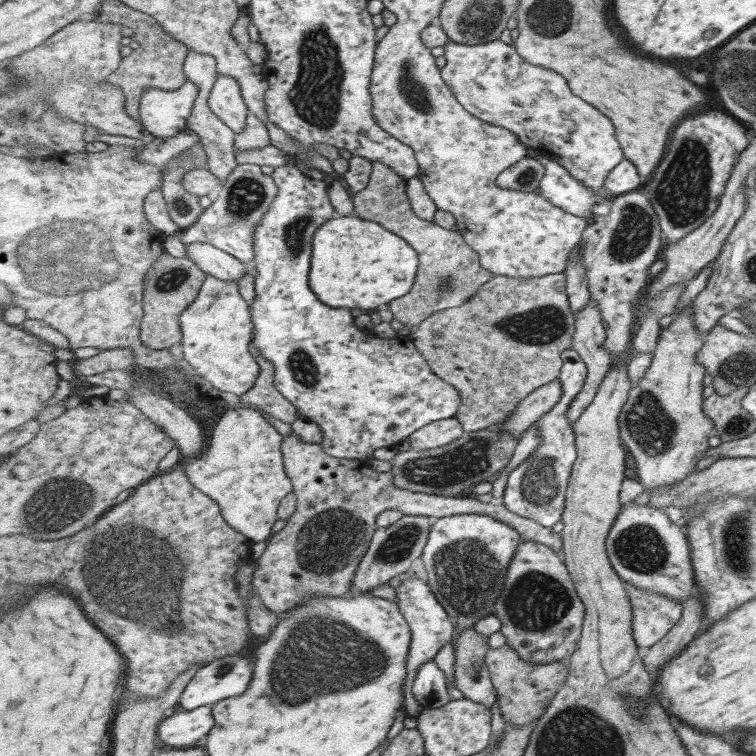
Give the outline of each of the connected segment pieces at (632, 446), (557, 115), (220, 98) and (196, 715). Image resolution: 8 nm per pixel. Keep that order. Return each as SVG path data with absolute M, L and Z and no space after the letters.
M693 301L674 317L673 322L659 335L654 360L647 373L638 382L620 415L620 434L628 452L636 462L636 477L647 491L673 487L695 472L697 462L709 450L709 438L717 436L715 422L704 411L703 380L707 376L705 366L698 361L698 355L705 344L705 334L699 331L693 320Z
M499 39L476 45L459 44L449 40L444 47L444 56L446 65L442 68L442 76L449 88L456 93L457 100L469 112L491 124L517 133L527 148L533 148L539 155L564 165L574 177L583 181L593 191L604 190L605 179L609 178L613 169L625 159L616 126L611 118L605 116L595 105L577 96L561 73L531 64L517 52L513 43L505 44Z
M220 75L209 96L209 106L213 112L239 134L247 126L250 110L245 104L242 88L235 77Z
M207 705L192 711L182 710L159 724L159 739L175 748L192 747L205 738L215 726L213 706Z

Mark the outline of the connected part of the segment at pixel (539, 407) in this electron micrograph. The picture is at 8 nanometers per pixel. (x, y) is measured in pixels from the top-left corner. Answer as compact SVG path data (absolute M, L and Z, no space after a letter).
M560 379L545 384L544 387L539 388L523 400L502 428L509 430L515 437L521 438L533 424L538 423L543 416L553 410L559 404L559 401L563 399L563 396L563 384Z

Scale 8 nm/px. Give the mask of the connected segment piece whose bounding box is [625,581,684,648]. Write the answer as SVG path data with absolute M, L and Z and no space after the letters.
M625 581L633 603L634 637L639 648L655 647L684 615L684 604L655 592L645 592Z

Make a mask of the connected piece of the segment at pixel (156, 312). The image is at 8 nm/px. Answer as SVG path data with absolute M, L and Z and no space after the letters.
M166 251L157 264L153 264L152 270L145 276L145 318L141 330L141 338L149 348L167 350L182 344L184 332L180 316L197 300L206 275L193 259L183 254L173 256Z

